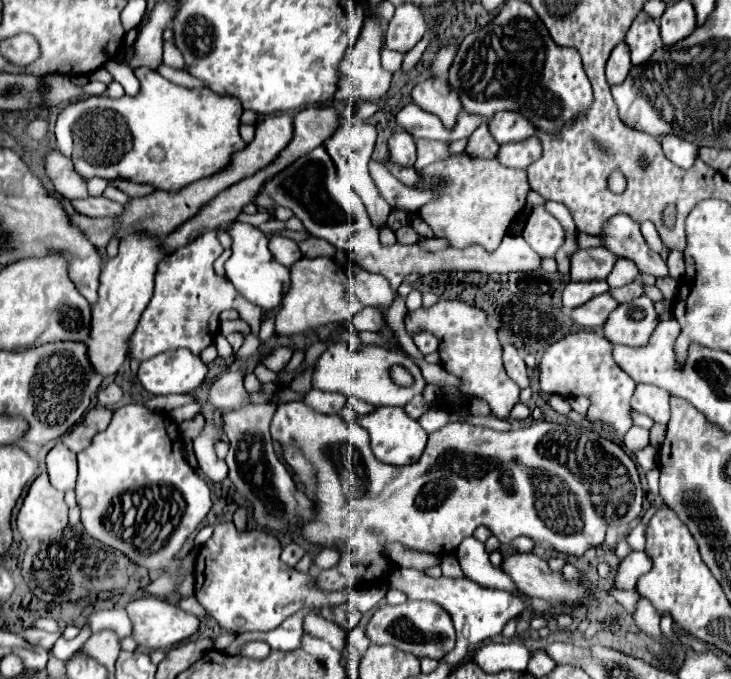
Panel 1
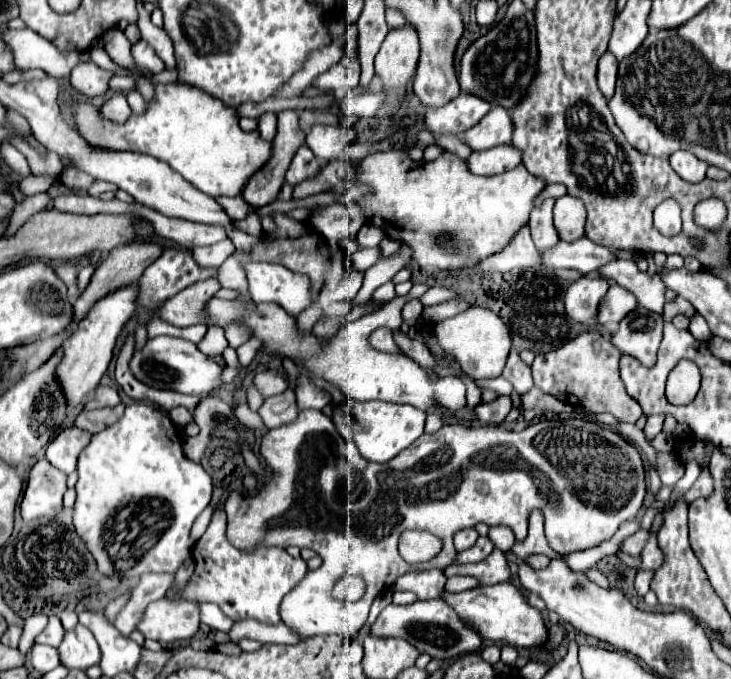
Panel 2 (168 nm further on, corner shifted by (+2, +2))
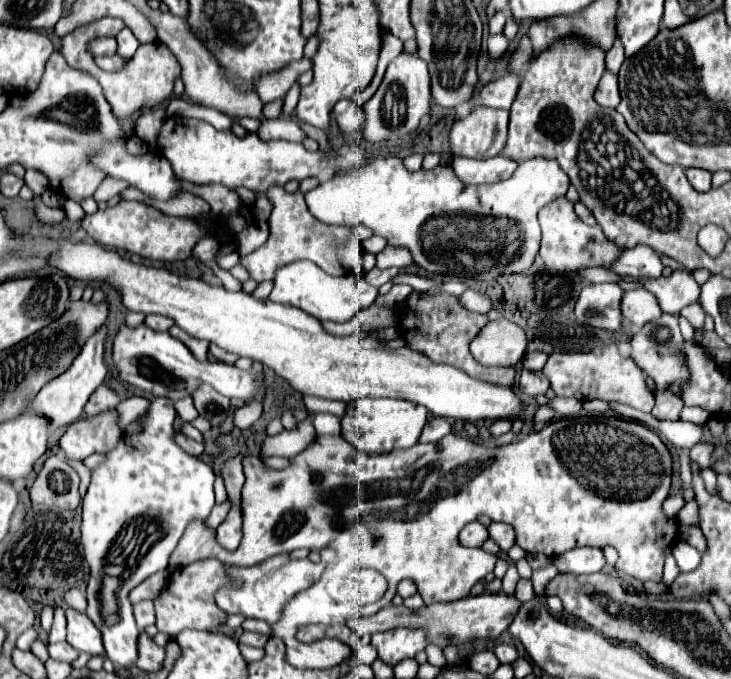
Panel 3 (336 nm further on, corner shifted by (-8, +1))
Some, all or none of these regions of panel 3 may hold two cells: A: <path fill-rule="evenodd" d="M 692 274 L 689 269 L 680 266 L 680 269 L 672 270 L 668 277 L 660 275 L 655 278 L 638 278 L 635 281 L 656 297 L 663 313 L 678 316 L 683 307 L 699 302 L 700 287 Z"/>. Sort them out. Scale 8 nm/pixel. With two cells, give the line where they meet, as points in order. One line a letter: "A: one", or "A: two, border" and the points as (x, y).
A: one

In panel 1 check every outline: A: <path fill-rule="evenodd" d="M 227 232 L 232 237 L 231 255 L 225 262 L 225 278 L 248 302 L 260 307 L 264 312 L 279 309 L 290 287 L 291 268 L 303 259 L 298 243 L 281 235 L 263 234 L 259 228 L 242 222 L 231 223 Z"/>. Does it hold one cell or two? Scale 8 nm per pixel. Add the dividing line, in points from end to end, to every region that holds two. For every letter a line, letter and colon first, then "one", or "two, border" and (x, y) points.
A: two, border (269, 236), (267, 248), (272, 257), (290, 269)

